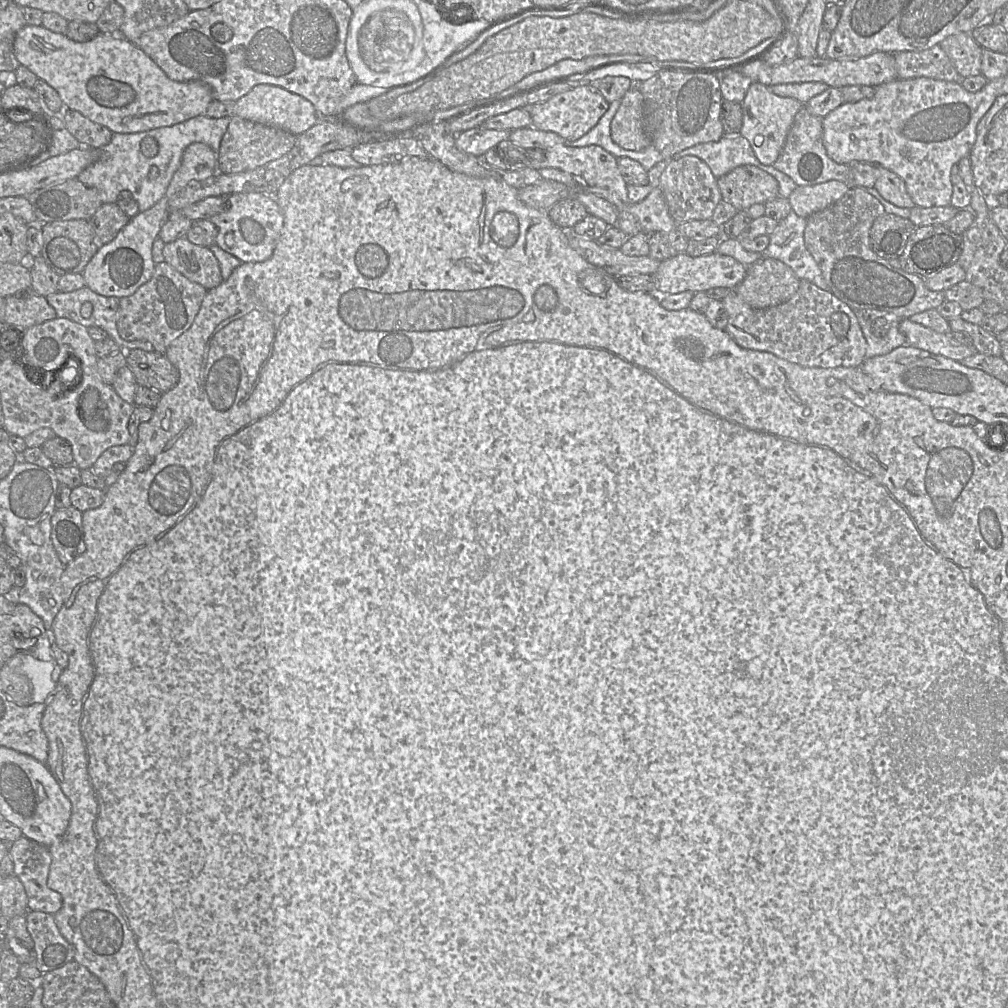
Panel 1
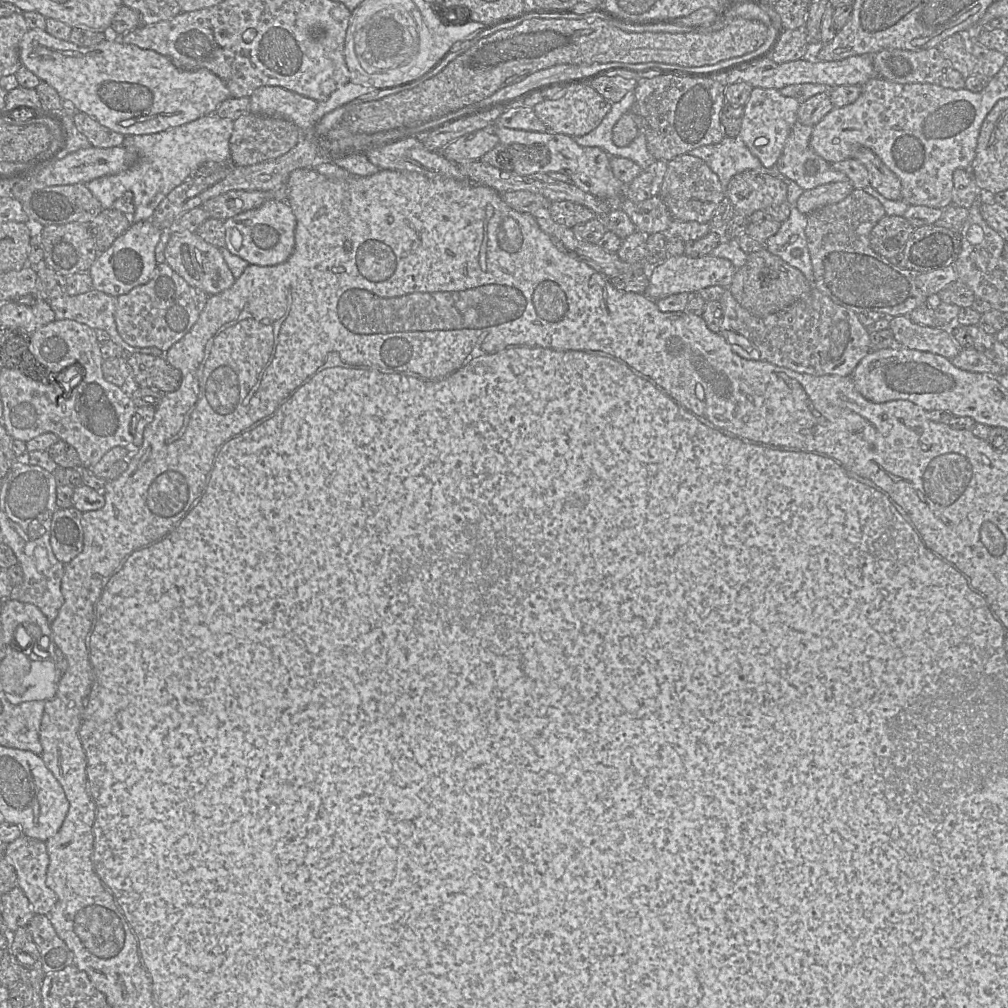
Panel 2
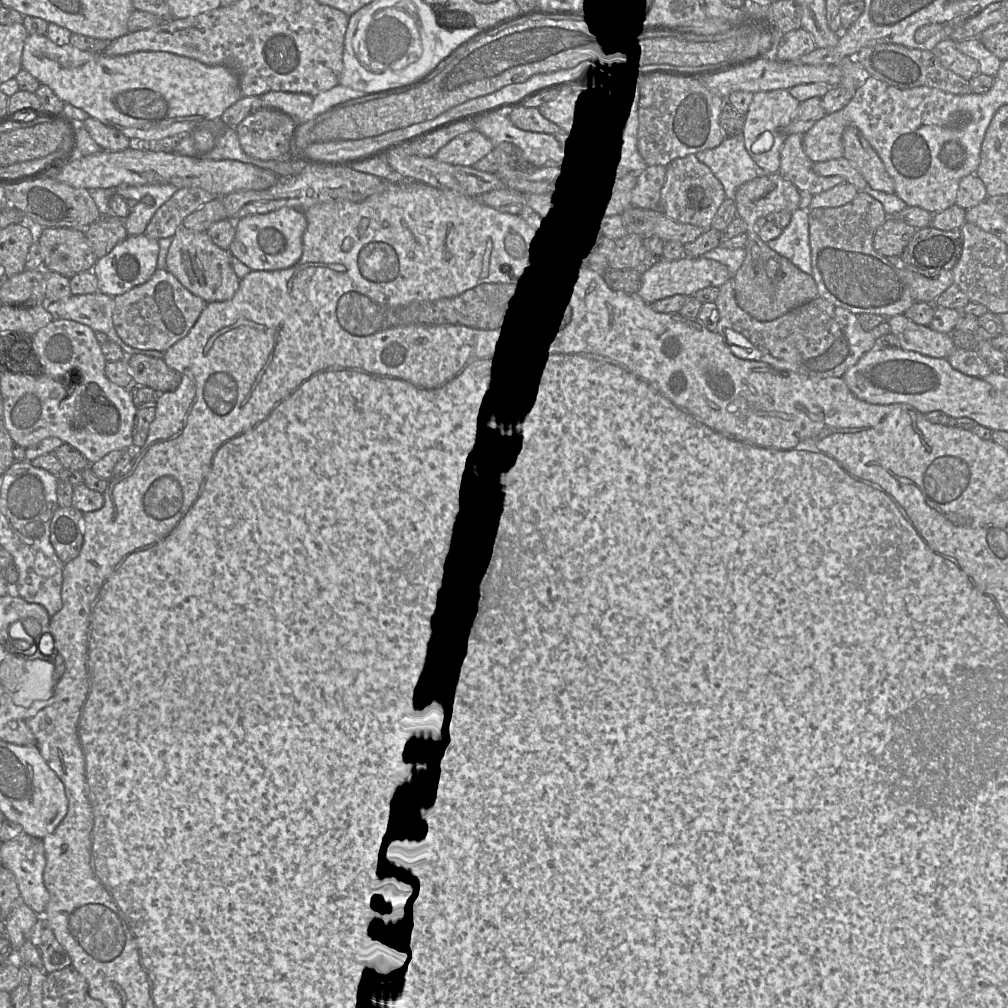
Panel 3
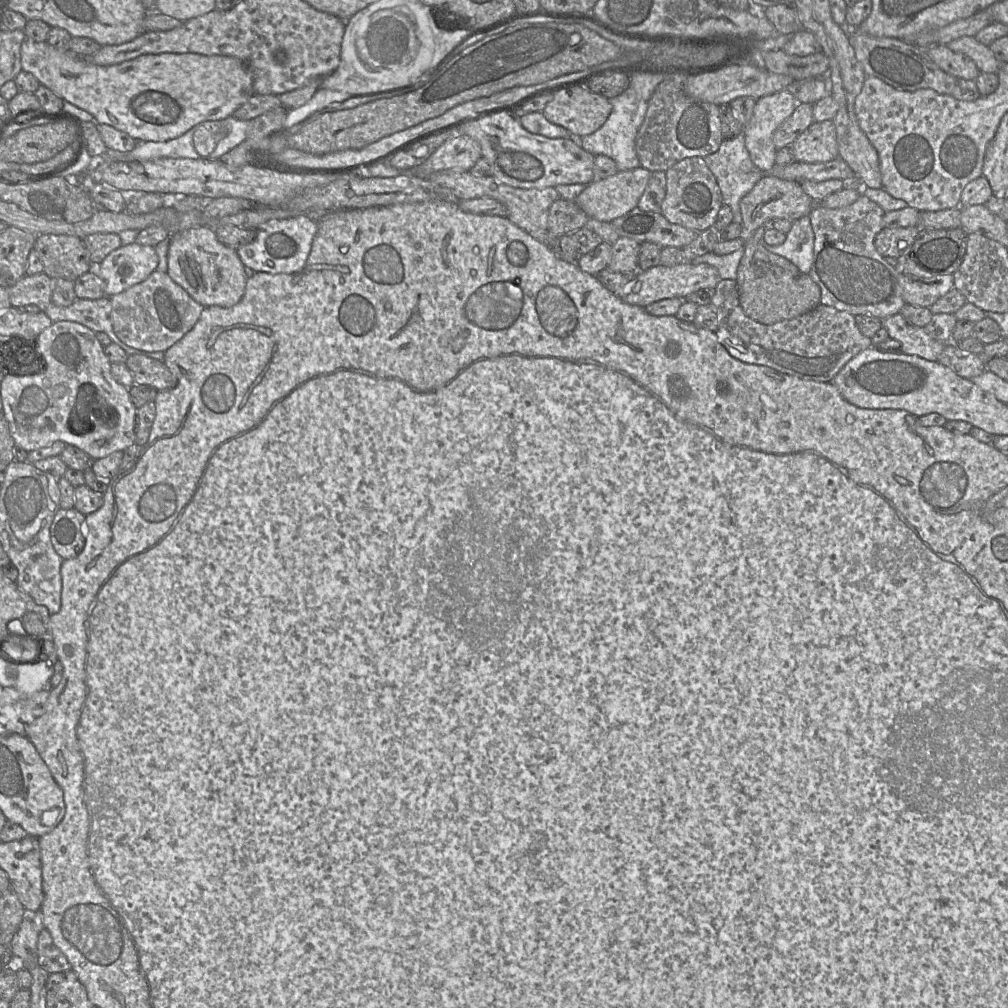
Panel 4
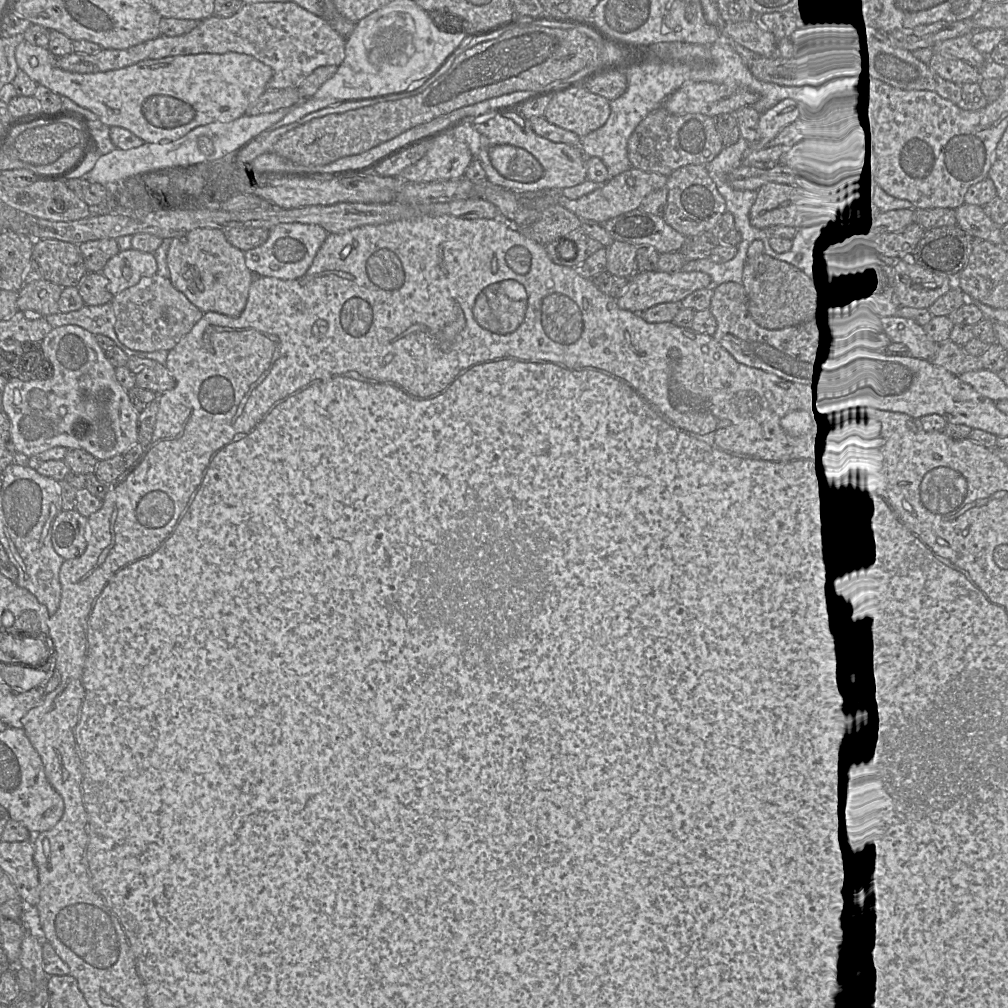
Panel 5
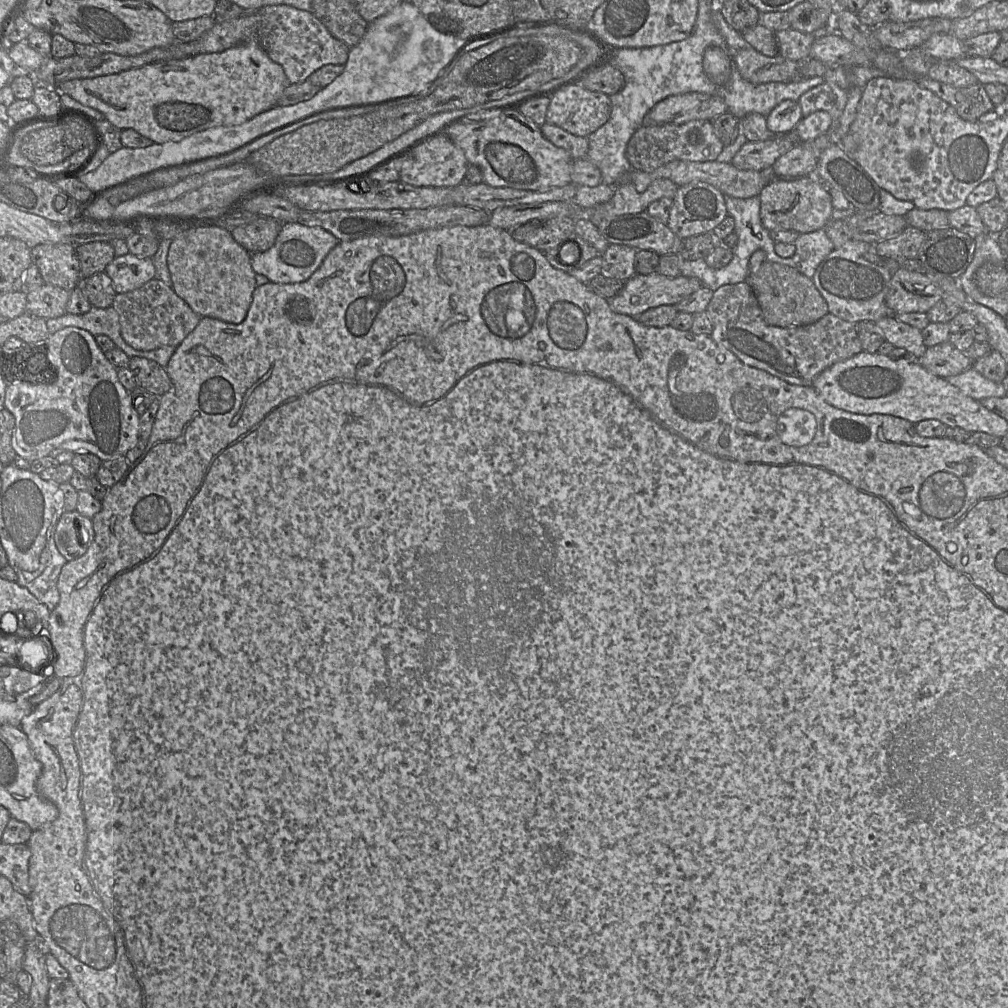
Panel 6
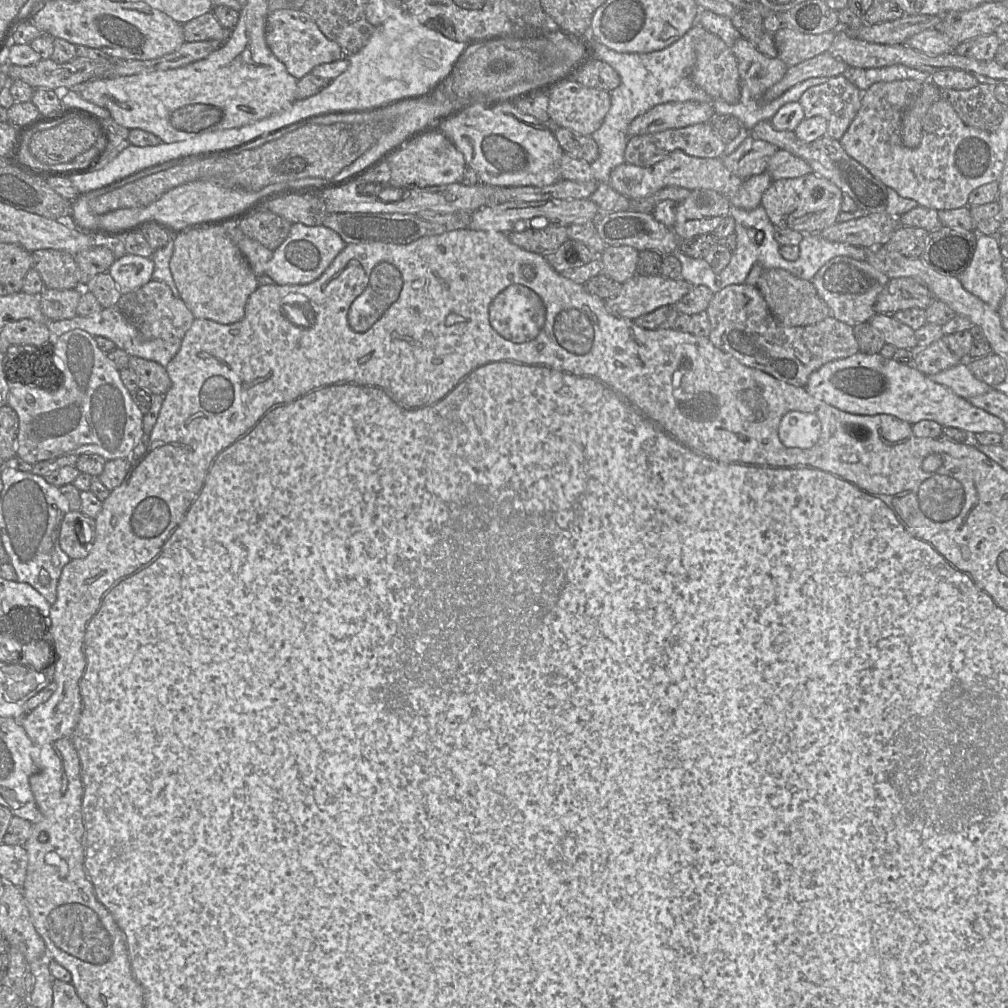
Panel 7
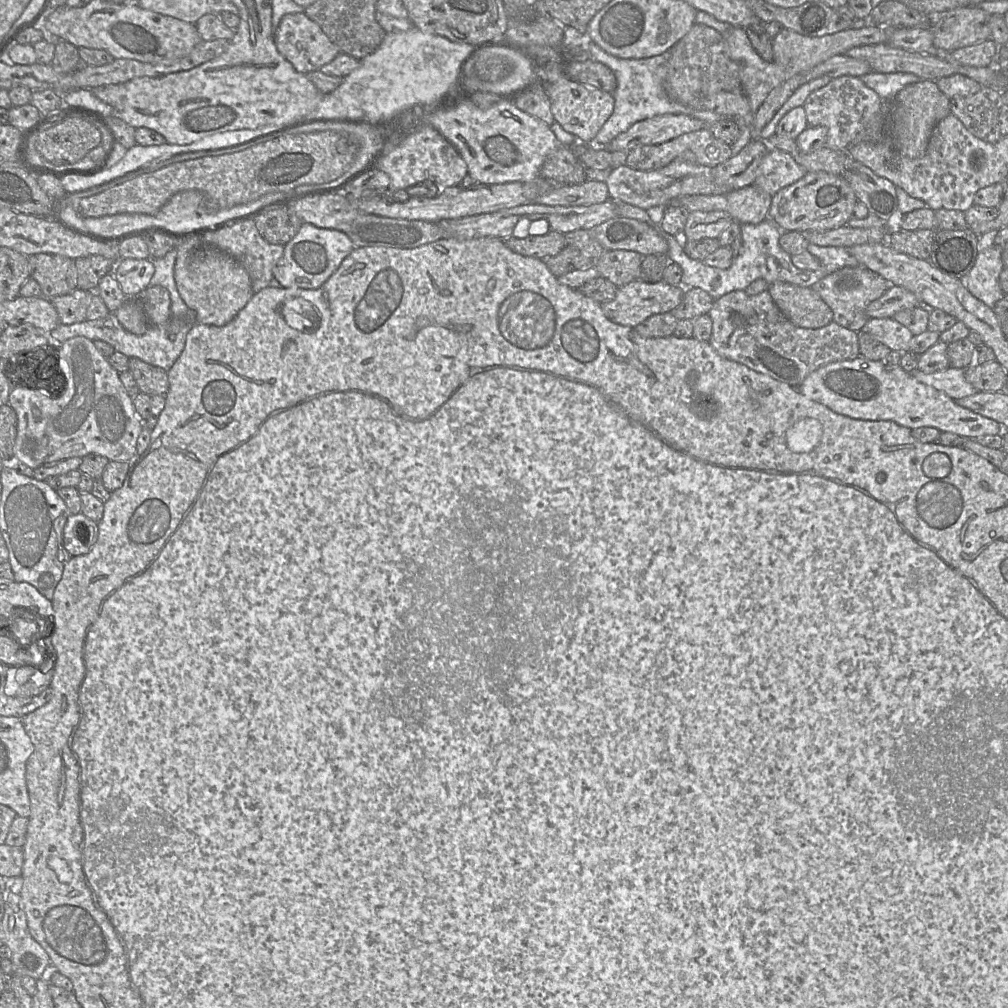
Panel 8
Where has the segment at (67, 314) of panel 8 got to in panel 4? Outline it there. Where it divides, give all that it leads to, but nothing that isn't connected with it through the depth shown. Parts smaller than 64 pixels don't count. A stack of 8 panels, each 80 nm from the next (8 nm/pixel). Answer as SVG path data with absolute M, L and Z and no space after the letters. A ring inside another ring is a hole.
M46 273L24 275L8 288L12 307L36 305L44 311L52 304L53 279Z

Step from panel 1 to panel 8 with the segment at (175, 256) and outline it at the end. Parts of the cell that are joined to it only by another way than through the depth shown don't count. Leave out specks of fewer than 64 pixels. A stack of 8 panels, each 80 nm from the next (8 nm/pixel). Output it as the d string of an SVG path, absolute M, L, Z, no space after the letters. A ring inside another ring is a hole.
M187 238L177 242L174 278L180 296L189 308L195 311L196 323L224 326L232 321L254 294L251 279L246 269L236 259L212 247L203 245L200 238Z

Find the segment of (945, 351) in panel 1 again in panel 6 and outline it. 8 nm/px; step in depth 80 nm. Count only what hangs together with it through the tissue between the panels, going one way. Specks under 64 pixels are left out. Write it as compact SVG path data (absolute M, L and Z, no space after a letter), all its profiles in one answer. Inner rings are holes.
M895 315L877 320L876 325L881 329L885 340L895 347L906 349L914 359L919 359L926 351L921 330L899 321Z

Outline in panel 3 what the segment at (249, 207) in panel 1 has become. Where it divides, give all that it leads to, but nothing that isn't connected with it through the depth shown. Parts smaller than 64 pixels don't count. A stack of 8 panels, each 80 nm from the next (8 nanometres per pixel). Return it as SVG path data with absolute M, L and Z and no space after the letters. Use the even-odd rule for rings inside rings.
M290 207L244 216L235 222L236 233L228 251L251 270L286 269L296 264L302 255L302 237L306 227L304 212Z

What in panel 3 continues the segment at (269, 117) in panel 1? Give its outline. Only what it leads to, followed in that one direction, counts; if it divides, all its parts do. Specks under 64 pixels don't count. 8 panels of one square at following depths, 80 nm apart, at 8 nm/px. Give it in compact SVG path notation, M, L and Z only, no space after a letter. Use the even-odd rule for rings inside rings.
M268 91L260 95L262 108L273 108L288 114L296 123L303 122L303 117L312 106L313 97L305 93Z

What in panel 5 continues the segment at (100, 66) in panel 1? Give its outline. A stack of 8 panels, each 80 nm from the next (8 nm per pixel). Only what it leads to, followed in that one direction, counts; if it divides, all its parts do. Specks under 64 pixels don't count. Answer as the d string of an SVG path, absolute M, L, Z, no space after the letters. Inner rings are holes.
M23 40L15 49L15 59L19 69L25 72L33 81L37 83L37 85L45 86L46 88L50 89L60 96L68 97L77 105L86 108L96 114L98 116L98 119L104 124L110 127L119 126L125 128L141 138L146 143L164 143L173 141L183 137L190 130L194 129L197 126L205 125L214 121L230 122L241 117L246 113L248 107L267 90L268 83L273 76L273 70L269 66L265 65L264 63L260 62L250 55L236 52L227 52L224 54L201 53L194 55L171 56L160 59L148 59L117 70L81 74L62 70L61 68L56 66L56 57L48 50L48 48L31 45L27 41Z

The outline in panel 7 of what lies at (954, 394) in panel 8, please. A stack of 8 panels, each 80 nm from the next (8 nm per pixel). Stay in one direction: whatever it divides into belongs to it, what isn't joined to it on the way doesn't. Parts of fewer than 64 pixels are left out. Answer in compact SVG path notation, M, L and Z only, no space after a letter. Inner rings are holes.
M968 360L961 361L959 364L939 373L929 375L929 378L950 388L957 395L967 400L985 394L992 389L988 384L973 375L968 367Z

